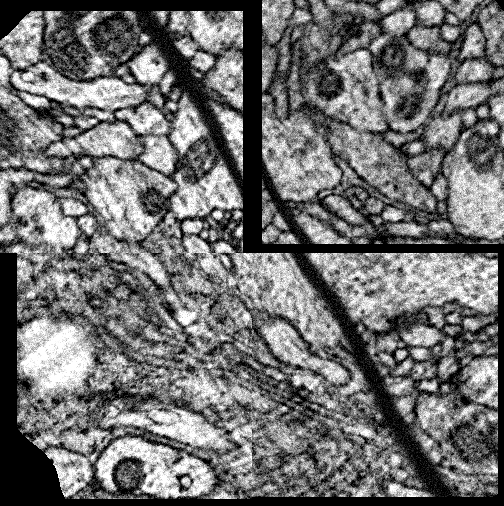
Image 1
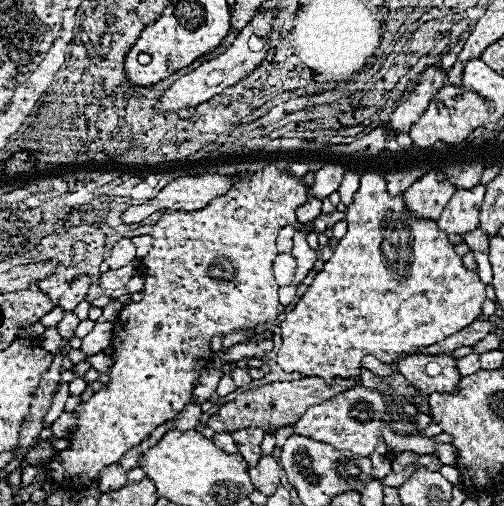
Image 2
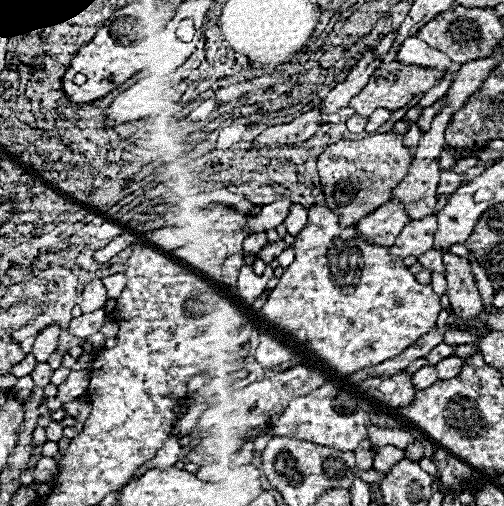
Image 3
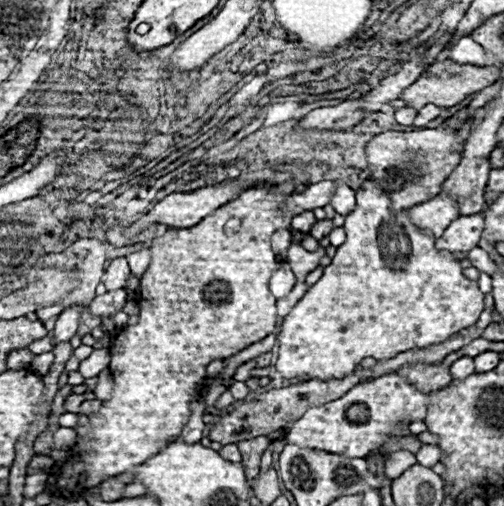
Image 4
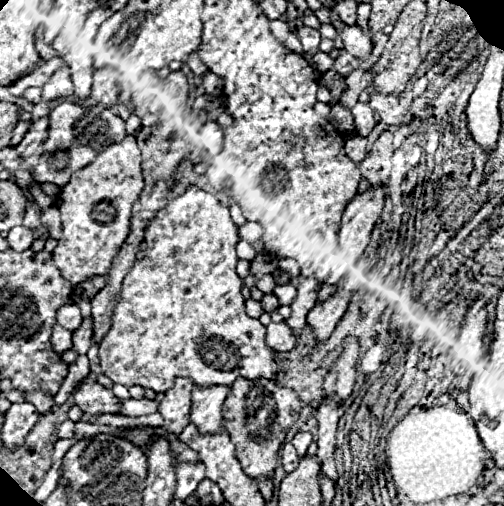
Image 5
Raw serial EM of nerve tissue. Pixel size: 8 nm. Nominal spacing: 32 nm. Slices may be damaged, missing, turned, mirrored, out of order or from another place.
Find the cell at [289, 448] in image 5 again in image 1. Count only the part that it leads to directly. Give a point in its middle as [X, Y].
[72, 205]

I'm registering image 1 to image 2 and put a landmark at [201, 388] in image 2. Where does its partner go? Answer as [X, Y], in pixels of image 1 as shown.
[411, 232]

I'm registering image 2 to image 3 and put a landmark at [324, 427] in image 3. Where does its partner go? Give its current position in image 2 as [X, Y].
[341, 433]

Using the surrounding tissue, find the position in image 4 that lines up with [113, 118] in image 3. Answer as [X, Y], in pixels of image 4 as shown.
[171, 69]

